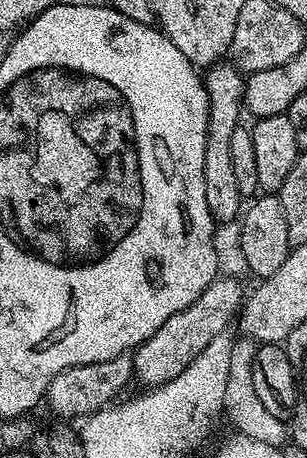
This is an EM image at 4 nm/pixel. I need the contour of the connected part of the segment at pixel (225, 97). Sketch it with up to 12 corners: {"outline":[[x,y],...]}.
{"outline":[[230,62],[204,72],[204,198],[215,221],[238,220],[244,197],[232,133],[248,84]]}

